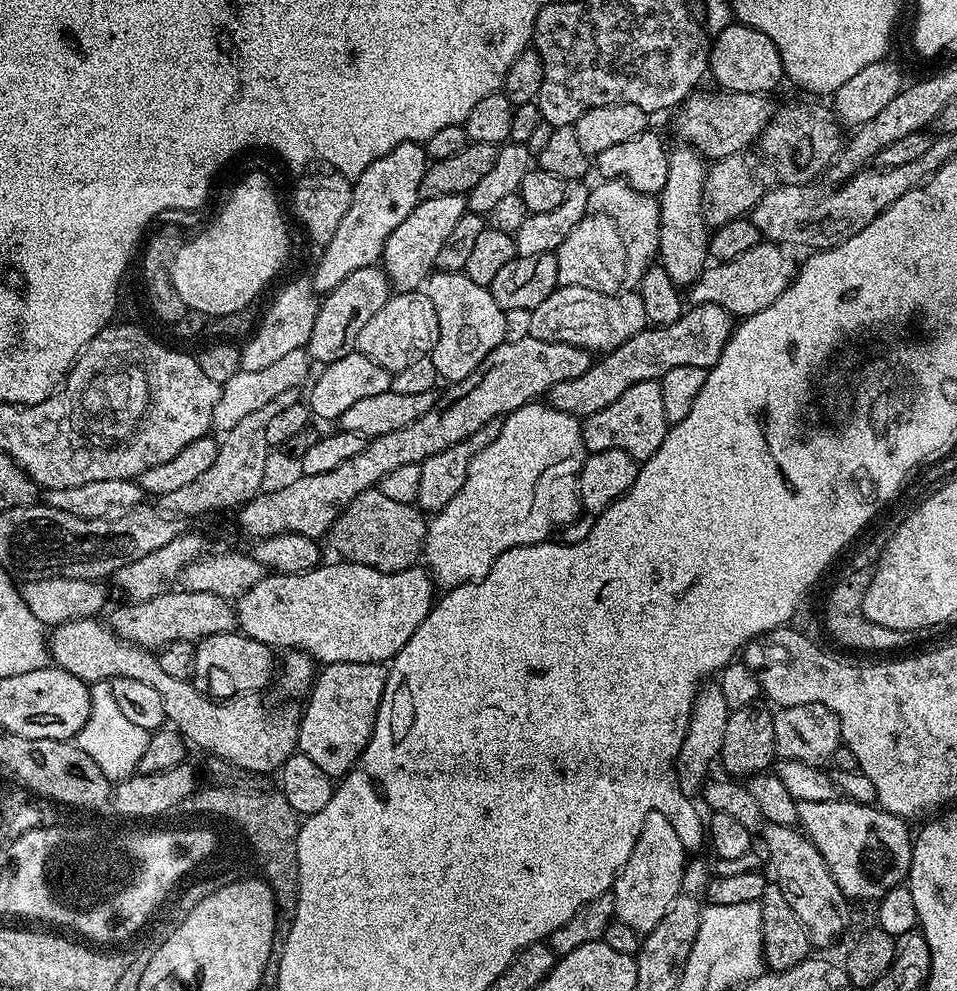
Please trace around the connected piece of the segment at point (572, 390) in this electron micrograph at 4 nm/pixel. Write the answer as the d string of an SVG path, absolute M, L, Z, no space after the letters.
M698 304L689 307L684 315L678 318L678 322L663 326L646 326L638 334L634 334L634 338L622 342L622 346L601 355L592 364L590 370L586 370L586 374L581 374L578 378L570 378L568 382L558 382L558 386L554 386L546 393L546 402L551 408L557 408L577 418L598 414L598 410L606 410L606 406L610 406L610 402L618 402L618 398L622 398L622 394L626 394L626 390L630 390L630 386L638 386L638 382L659 380L661 376L665 376L678 366L698 366L707 369L714 367L726 342L732 336L733 327L732 313L727 312L722 306Z

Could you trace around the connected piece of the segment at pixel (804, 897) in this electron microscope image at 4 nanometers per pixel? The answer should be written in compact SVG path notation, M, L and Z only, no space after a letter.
M765 823L763 832L772 868L776 871L775 883L780 885L782 894L786 894L786 902L790 902L794 914L798 914L808 935L809 945L813 949L830 947L848 928L848 897L842 894L822 854L803 831L786 825Z

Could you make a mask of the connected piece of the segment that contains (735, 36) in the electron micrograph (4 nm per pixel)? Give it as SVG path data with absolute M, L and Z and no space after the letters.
M731 22L724 29L721 30L717 36L714 36L714 39L711 41L710 47L708 49L708 72L710 76L713 76L717 80L719 87L726 92L741 92L742 94L758 94L763 96L765 94L772 94L772 91L779 86L780 83L785 83L786 77L784 75L784 67L782 66L782 58L778 54L778 46L774 46L774 42L770 38L766 38L766 34L762 34L762 30L754 30L750 26L741 24L739 22Z

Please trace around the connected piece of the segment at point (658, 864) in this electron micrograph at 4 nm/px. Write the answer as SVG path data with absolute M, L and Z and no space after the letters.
M661 812L646 814L642 830L634 842L634 850L610 889L616 907L615 919L626 922L630 930L641 934L654 930L674 902L675 896L681 892L685 863L686 849L674 831L670 818Z

